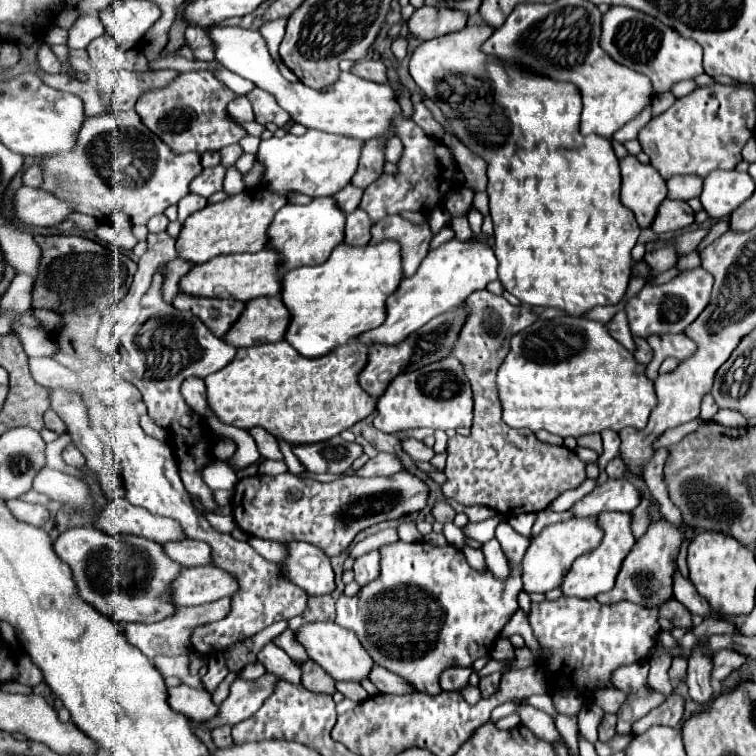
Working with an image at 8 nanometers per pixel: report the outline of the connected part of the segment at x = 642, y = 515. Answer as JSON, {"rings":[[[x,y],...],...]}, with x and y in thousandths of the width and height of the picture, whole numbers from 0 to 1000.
{"rings":[[[848,663],[837,676],[835,676],[835,702],[840,713],[851,710],[858,697],[858,684],[856,684],[856,663]]]}

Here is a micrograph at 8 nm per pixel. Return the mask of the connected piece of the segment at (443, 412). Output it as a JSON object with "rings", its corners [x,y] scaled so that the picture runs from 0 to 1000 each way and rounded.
{"rings":[[[594,470],[583,478],[567,480],[552,491],[525,496],[507,525],[499,530],[499,549],[493,562],[507,573],[522,573],[530,567],[604,567],[623,565],[626,554],[626,525],[623,509],[612,493],[610,480]]]}

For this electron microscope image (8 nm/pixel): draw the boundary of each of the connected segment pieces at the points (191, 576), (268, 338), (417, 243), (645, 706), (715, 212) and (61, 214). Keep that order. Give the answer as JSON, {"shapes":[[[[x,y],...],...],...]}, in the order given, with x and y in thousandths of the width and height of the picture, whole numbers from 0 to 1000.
{"shapes":[[[[284,747],[250,750],[239,753],[237,763],[226,771],[224,795],[234,803],[269,800],[292,790],[308,790],[313,779],[313,766]]],[[[345,393],[324,403],[319,419],[298,440],[298,454],[306,459],[335,459],[366,454],[382,433],[385,417],[369,393]]],[[[528,284],[509,287],[491,300],[491,319],[501,321],[504,316],[517,316],[530,324],[530,343],[533,343],[533,366],[544,366],[557,345],[567,332],[570,319],[567,298],[544,298],[541,292],[530,290]]],[[[858,877],[829,880],[811,890],[811,906],[829,917],[829,927],[816,943],[816,972],[835,972],[837,956],[880,927],[877,917],[869,917],[858,909],[856,890]]],[[[943,226],[933,234],[927,269],[943,290],[964,287],[970,276],[985,269],[999,253],[999,242],[991,229],[978,226]]],[[[30,245],[20,255],[20,282],[33,298],[70,300],[89,290],[89,284],[97,282],[97,274],[91,266],[78,263],[70,255]]]]}

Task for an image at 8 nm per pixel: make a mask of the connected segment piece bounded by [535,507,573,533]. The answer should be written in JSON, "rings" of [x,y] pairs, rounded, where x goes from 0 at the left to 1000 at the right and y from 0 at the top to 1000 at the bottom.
{"rings":[[[724,671],[724,673],[718,673],[718,676],[710,679],[710,689],[708,689],[710,705],[713,705],[721,694],[729,694],[729,692],[737,692],[737,689],[747,689],[747,687],[753,687],[753,684],[758,684],[753,676],[747,676],[747,679],[734,679],[734,676],[729,676],[729,673]]]}

